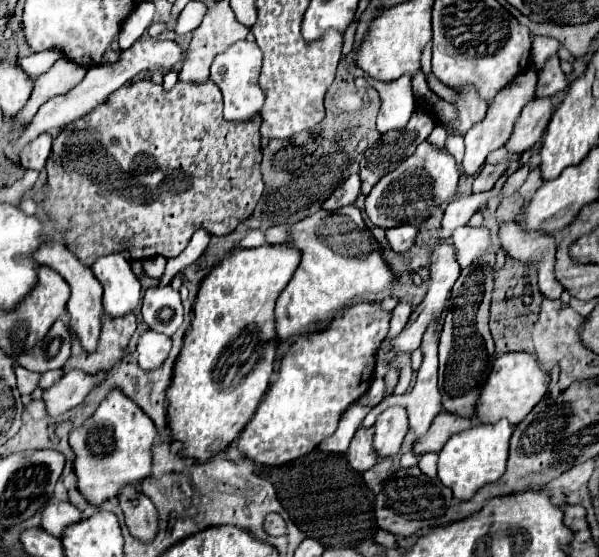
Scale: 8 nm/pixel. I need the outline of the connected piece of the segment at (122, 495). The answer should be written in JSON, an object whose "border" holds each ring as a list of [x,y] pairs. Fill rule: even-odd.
{"border":[[[127,485],[119,491],[119,507],[125,515],[125,525],[131,535],[141,541],[151,541],[157,535],[157,509],[147,495],[137,487]]]}

